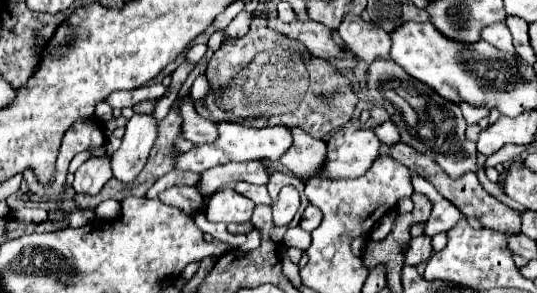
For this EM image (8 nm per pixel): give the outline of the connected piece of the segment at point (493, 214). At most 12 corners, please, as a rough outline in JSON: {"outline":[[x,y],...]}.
{"outline":[[403,144],[395,160],[419,172],[485,228],[519,232],[519,212],[485,192],[477,174],[451,178],[435,160]]}

